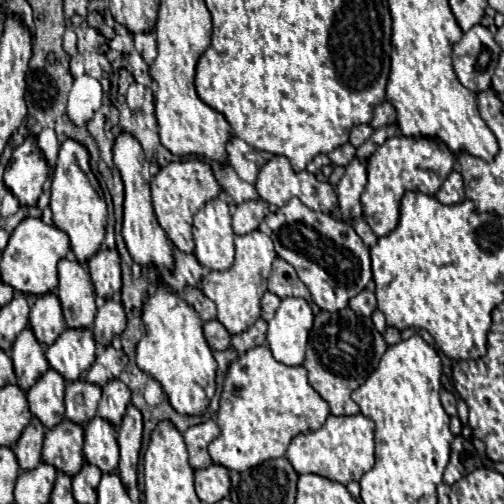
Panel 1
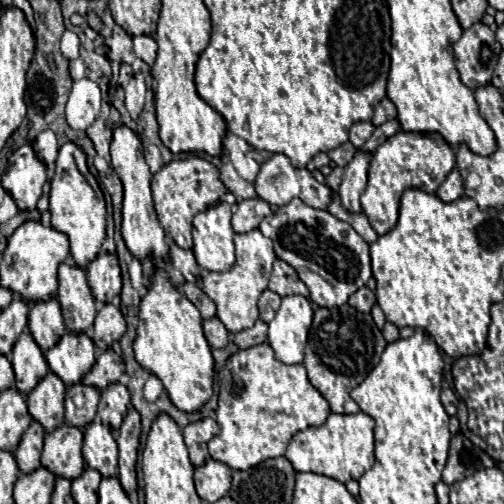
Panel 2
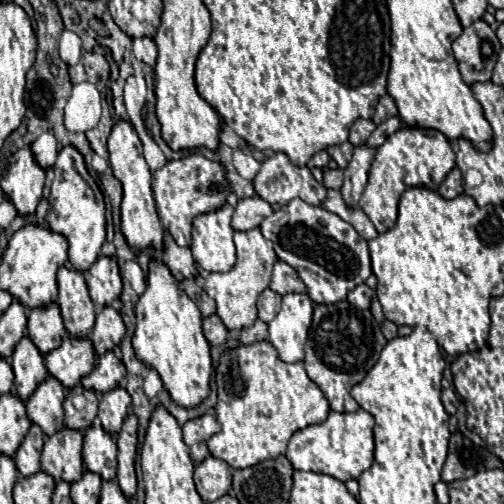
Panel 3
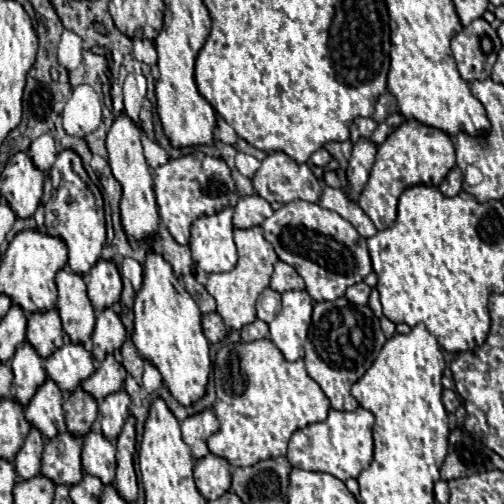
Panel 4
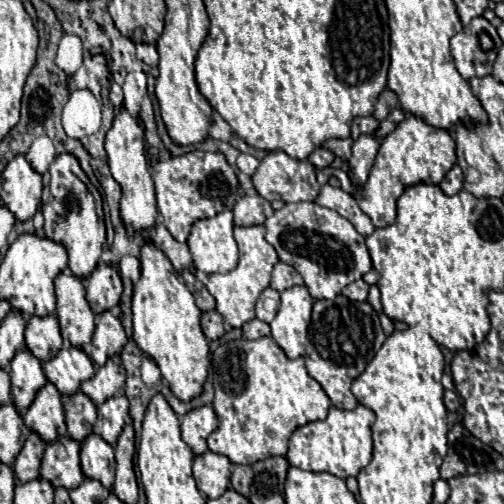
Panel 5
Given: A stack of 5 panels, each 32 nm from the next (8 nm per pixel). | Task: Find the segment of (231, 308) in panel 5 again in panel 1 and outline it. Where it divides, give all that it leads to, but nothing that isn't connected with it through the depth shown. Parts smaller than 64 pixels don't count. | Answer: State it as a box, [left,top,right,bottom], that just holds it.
[202,230,276,334]

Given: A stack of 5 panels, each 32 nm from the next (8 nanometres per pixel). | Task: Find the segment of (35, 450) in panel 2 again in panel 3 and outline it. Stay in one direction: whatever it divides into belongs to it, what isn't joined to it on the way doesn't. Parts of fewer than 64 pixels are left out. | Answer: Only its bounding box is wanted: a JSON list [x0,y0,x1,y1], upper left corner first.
[14,424,44,478]

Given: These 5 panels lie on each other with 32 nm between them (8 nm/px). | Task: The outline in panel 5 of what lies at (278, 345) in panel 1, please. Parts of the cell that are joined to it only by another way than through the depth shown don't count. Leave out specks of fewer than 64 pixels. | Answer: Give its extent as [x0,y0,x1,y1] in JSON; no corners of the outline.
[270,286,312,358]

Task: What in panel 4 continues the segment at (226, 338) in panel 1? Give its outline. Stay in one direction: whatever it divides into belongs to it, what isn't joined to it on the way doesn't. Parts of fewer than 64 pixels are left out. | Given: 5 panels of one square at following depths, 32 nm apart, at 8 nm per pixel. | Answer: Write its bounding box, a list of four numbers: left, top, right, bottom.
[202,312,226,344]

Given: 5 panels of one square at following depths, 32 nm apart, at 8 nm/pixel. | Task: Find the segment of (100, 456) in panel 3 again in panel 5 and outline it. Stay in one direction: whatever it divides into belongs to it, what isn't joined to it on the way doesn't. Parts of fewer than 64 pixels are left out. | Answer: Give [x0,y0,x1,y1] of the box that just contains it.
[80,434,114,488]

